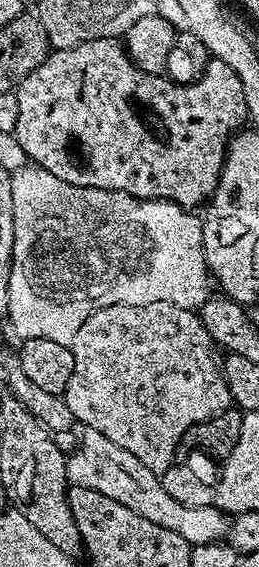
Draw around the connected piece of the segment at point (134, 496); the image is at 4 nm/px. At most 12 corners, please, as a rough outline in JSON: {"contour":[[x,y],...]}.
{"contour":[[97,430],[67,458],[94,489],[193,545],[220,543],[229,512],[191,507]]}

